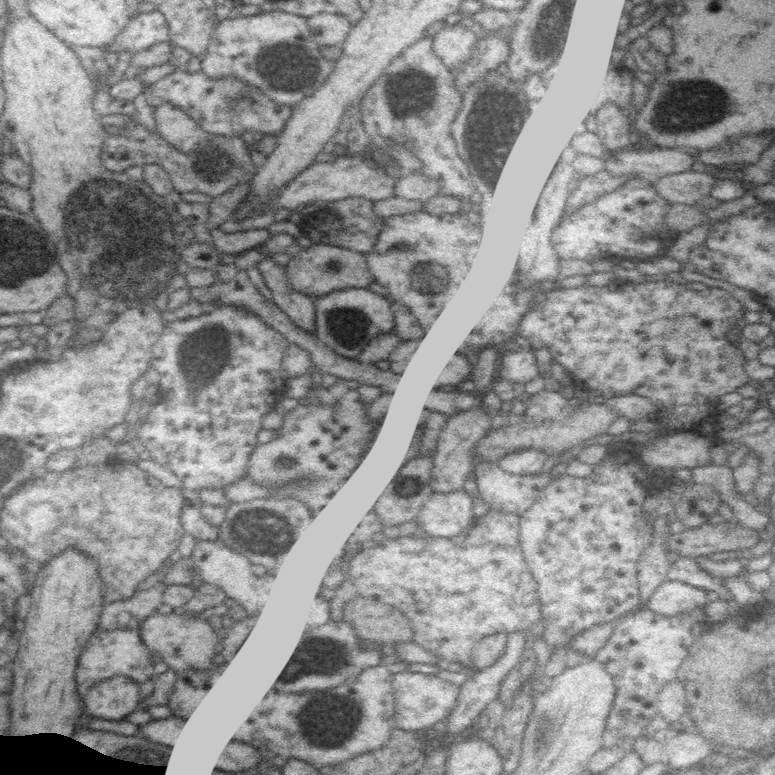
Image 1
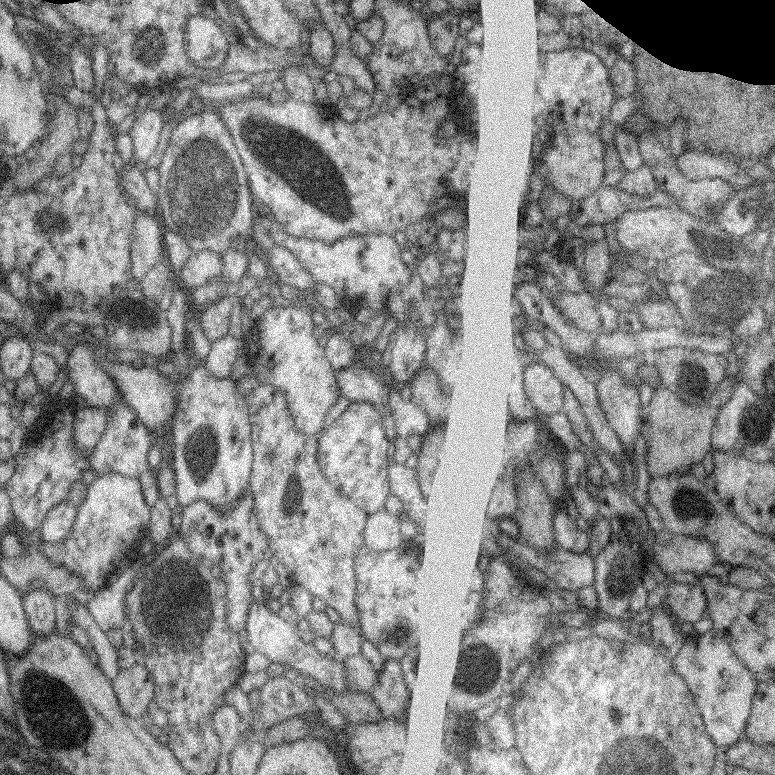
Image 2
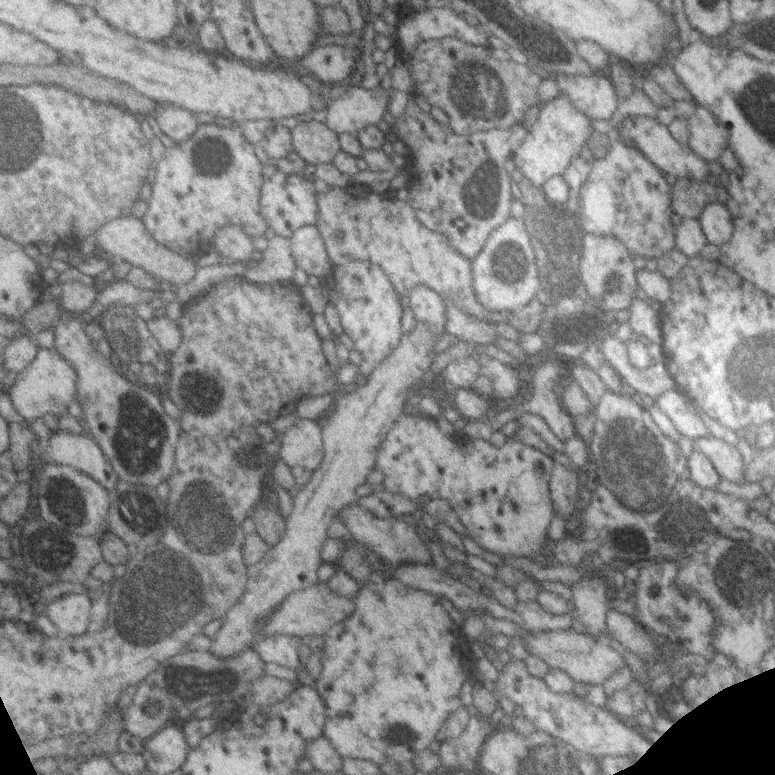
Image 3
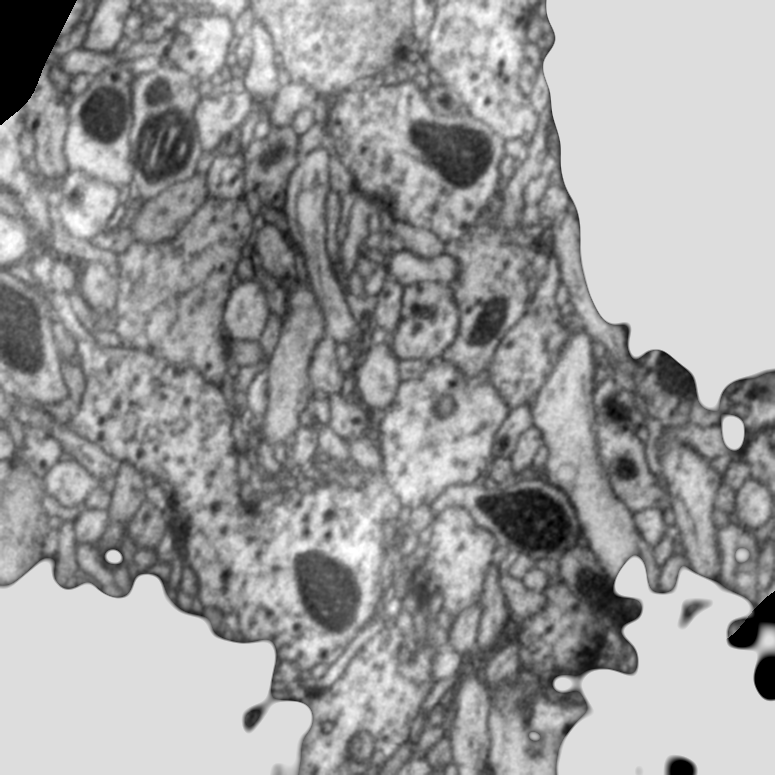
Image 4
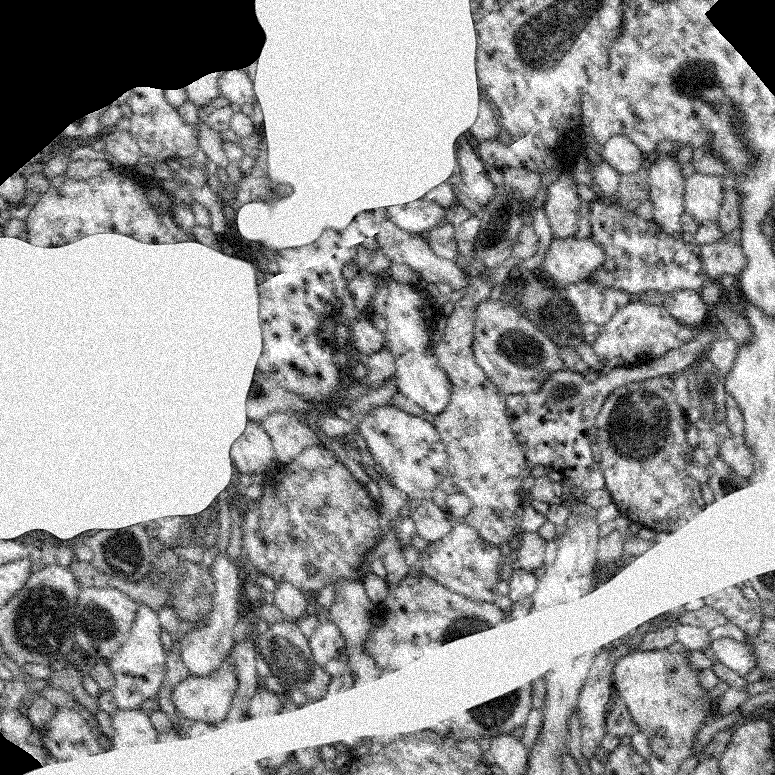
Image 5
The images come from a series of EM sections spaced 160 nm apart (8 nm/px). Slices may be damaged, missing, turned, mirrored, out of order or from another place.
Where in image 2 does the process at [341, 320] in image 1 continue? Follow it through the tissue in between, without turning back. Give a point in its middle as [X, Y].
[353, 451]

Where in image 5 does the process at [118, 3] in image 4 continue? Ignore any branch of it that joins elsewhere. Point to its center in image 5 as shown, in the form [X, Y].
[132, 735]

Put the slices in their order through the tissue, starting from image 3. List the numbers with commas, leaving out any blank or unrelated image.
3, 5, 2, 4, 1

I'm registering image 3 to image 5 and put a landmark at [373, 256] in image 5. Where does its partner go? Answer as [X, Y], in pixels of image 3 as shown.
[535, 424]

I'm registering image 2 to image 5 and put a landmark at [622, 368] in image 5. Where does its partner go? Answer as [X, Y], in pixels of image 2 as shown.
[147, 536]

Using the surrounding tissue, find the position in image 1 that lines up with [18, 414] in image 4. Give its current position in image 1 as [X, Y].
[636, 683]

